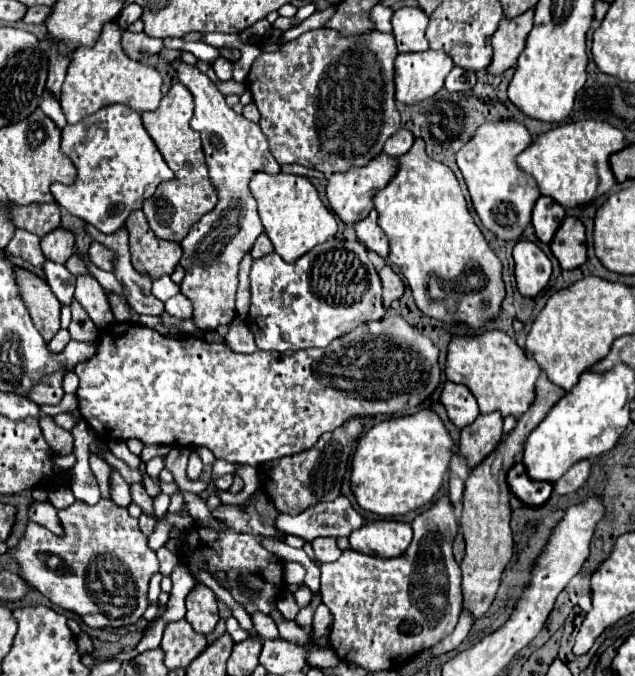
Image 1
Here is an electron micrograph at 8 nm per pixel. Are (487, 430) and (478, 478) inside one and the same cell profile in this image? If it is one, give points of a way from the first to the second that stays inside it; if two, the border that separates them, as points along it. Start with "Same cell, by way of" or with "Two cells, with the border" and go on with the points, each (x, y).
Two cells, with the border (470, 470), (476, 469), (490, 454), (493, 454), (493, 451), (497, 450), (497, 445), (499, 445), (500, 442), (502, 442), (504, 436)

